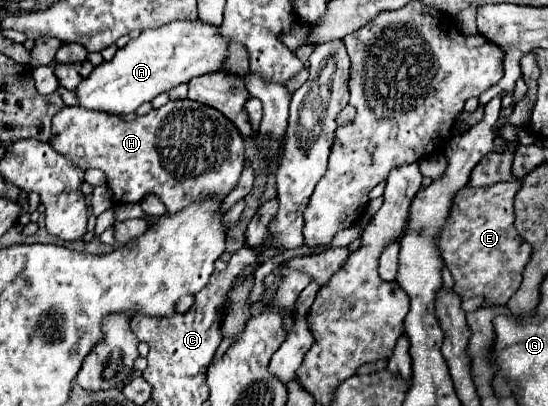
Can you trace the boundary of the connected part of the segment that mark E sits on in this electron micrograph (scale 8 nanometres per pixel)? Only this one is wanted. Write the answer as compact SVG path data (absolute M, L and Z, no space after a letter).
M519 181L493 187L465 187L457 193L451 215L439 237L439 247L461 299L483 297L483 307L507 305L521 285L521 273L531 259L531 245L513 227L513 197Z

